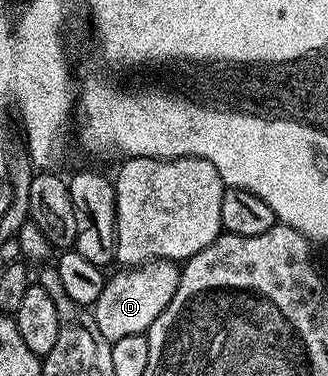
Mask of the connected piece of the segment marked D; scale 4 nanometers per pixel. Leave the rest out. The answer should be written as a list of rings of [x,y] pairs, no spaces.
[[[149,260],[141,264],[122,268],[119,274],[110,274],[106,280],[104,292],[100,292],[100,300],[96,300],[92,313],[96,320],[96,328],[110,342],[120,340],[120,336],[129,334],[145,334],[150,325],[168,308],[178,287],[180,266],[174,260]]]

